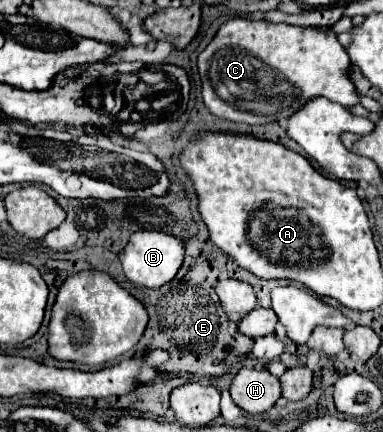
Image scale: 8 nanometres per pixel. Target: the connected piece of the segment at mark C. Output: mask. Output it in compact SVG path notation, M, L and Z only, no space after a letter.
M342 16L330 32L246 18L224 22L212 42L198 54L206 108L232 122L266 124L288 118L308 96L324 96L344 108L358 104L356 88L348 78L350 58L336 40L336 34L346 30L352 30L350 16Z

